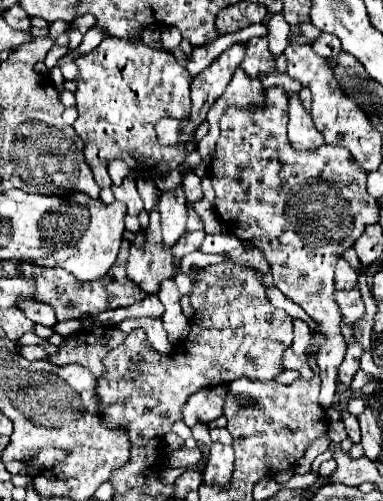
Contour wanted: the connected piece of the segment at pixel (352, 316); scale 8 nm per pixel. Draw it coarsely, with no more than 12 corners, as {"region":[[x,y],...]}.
{"region":[[359,288],[335,292],[345,324],[365,314]]}

